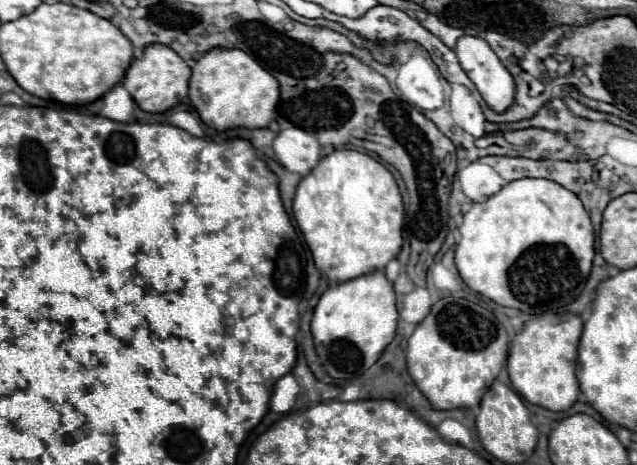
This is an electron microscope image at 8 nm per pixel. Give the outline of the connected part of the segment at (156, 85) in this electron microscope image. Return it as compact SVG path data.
M153 42L143 48L143 54L139 58L133 58L123 76L123 86L125 90L129 90L129 94L133 96L133 100L141 110L165 112L187 98L189 78L191 78L189 64L173 48Z

